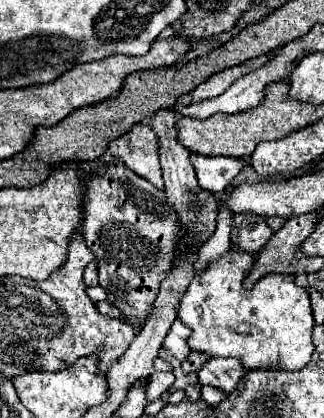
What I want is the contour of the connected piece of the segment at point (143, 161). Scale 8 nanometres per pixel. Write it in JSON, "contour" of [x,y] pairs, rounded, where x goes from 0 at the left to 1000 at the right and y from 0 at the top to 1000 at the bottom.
{"contour":[[[417,299],[386,328],[336,347],[336,361],[392,395],[417,419],[454,428],[485,452],[503,452],[491,390],[491,328],[448,299]]]}

